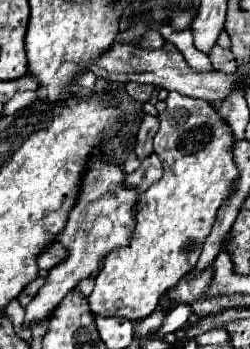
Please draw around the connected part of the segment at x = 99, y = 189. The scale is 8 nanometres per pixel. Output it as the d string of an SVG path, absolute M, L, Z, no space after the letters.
M101 153L89 159L89 169L81 181L81 193L75 209L69 215L69 221L59 235L59 243L67 249L67 259L53 267L45 279L45 285L39 289L35 299L25 307L25 325L31 327L33 319L47 317L61 299L73 291L73 287L89 277L99 267L99 259L109 255L113 249L125 245L133 231L133 207L137 205L139 193L135 189L123 187L125 173L119 165L109 163Z

